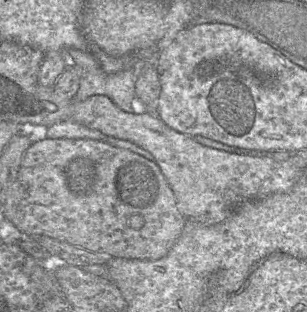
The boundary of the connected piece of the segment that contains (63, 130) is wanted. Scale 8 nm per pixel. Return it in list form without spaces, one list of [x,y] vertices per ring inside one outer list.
[[[63,121],[49,127],[46,131],[46,137],[49,139],[91,139],[101,141],[118,148],[129,150],[149,161],[155,161],[154,156],[150,152],[130,141],[105,135],[98,130],[85,127],[72,121]]]

